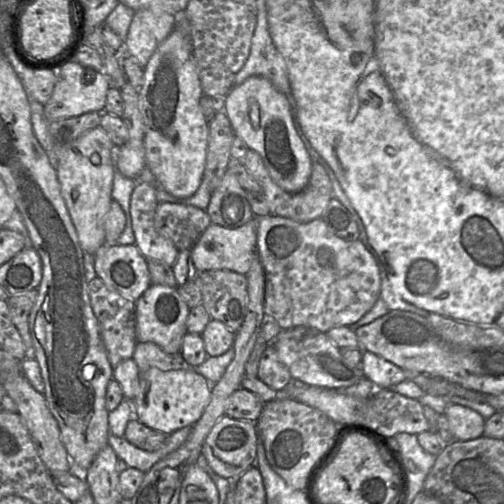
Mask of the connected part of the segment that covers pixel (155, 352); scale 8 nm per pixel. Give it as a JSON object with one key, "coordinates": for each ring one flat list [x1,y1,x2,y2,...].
{"coordinates":[[137,342,133,353,140,373,150,368,158,368,163,371,179,370,189,367,183,359,181,352,167,353,153,342]]}

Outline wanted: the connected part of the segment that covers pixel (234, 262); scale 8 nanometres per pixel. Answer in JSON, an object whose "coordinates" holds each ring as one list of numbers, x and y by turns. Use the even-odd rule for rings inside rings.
{"coordinates":[[257,217,238,228,210,224,191,249,192,261,197,271,231,270,246,275,256,255,257,225]]}

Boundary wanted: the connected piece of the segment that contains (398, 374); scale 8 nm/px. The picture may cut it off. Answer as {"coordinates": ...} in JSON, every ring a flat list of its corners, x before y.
{"coordinates":[[362,351,361,368,377,389,388,389,408,379,403,369,369,351]]}

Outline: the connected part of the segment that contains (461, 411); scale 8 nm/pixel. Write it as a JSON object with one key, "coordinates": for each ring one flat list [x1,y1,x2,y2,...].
{"coordinates":[[449,403,444,414,448,418,454,440,473,440,484,435,485,419,477,411]]}

